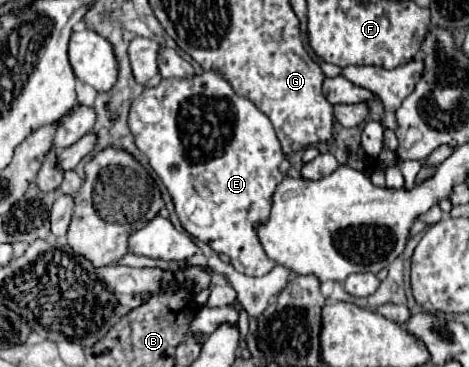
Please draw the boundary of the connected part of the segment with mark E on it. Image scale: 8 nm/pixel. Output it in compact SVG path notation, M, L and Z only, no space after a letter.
M204 70L192 78L164 78L156 88L146 88L132 100L128 126L138 150L148 158L152 170L170 192L184 230L200 242L210 244L214 252L230 256L230 264L238 272L246 276L268 274L276 262L266 256L254 232L254 224L268 214L270 196L282 180L278 164L284 160L268 116L248 98L238 96L218 72Z

